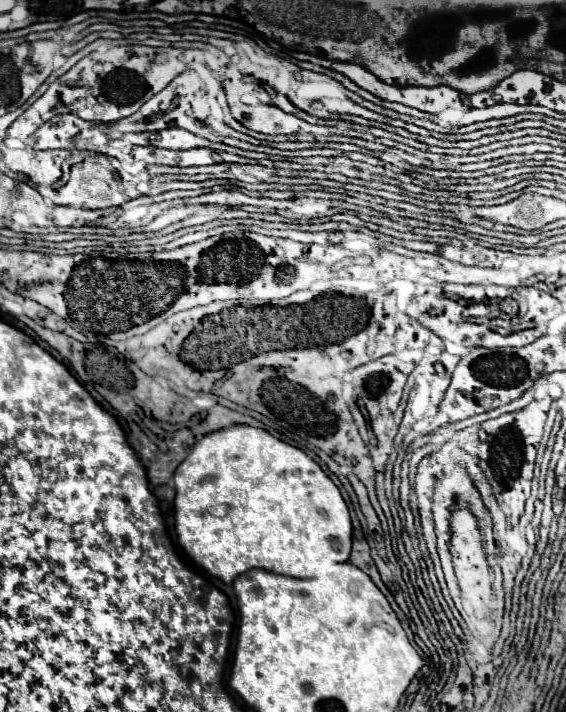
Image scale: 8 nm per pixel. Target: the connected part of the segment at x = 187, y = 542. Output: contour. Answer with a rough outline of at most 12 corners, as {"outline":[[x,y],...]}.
{"outline":[[264,429],[174,473],[184,553],[232,583],[349,562],[340,489]]}

